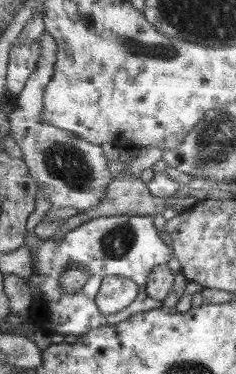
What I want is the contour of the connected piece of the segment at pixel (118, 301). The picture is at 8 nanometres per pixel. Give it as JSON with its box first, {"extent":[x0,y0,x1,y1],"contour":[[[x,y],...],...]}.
{"extent":[98,275,139,315],"contour":[[[113,275],[101,284],[98,305],[104,315],[118,314],[129,307],[139,295],[139,287],[131,279]]]}

